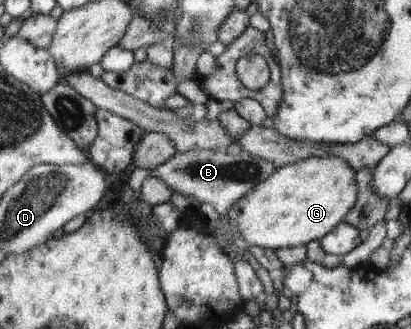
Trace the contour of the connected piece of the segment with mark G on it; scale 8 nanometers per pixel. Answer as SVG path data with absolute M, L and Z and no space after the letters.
M340 157L295 160L275 171L229 209L228 229L237 230L248 247L278 250L321 240L346 218L357 201L356 171Z

